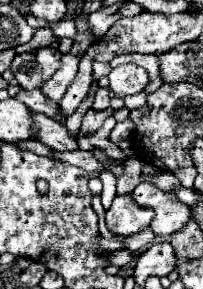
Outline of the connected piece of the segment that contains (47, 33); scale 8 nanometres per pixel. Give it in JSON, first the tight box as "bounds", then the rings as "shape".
{"bounds":[16,28,56,52],"shape":[[[38,28],[30,42],[26,42],[26,44],[22,44],[22,46],[16,46],[16,52],[32,52],[32,50],[50,46],[54,40],[56,40],[56,36],[54,36],[52,28]]]}

